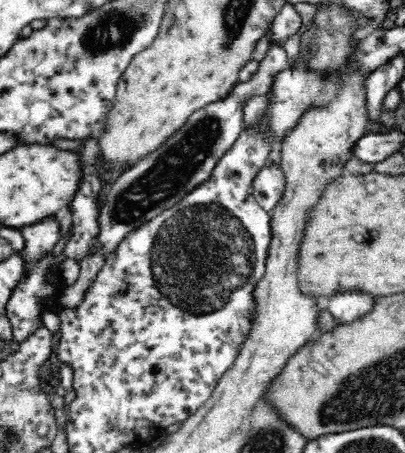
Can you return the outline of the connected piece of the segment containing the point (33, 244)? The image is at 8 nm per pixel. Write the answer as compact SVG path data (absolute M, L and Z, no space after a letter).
M45 216L30 226L19 229L24 239L23 249L18 254L23 267L37 263L39 259L47 257L53 251L57 241L61 241L59 219L55 216Z

